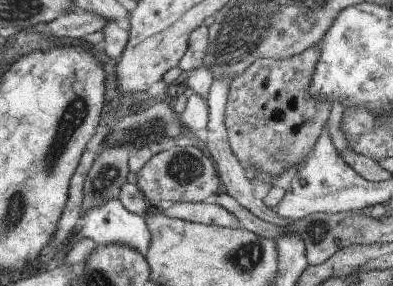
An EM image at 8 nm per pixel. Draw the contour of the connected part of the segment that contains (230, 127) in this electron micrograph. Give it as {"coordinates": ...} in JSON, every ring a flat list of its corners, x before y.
{"coordinates":[[313,45,280,61,255,59,242,75,231,81,224,125,230,149,248,174,249,170,260,169,276,179,290,169,301,167,314,149,331,110,328,101,320,101,308,91,318,57,320,51]]}

